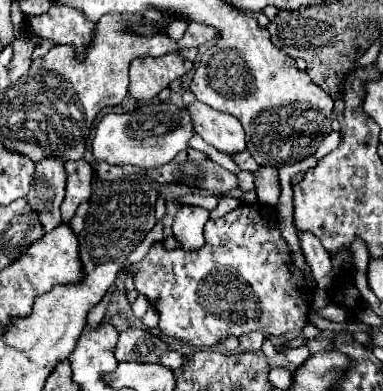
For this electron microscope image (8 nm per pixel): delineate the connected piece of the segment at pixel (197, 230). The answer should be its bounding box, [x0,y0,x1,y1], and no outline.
[172,204,208,250]

